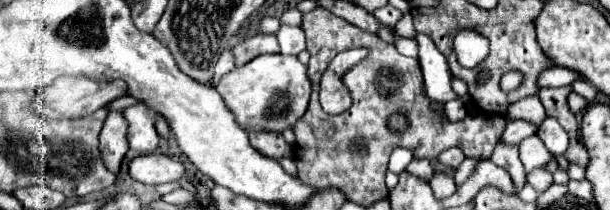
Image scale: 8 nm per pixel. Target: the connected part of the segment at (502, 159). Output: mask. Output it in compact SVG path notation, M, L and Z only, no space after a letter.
M499 142L495 146L495 152L491 156L491 162L495 162L497 166L505 168L515 184L515 194L519 194L523 190L523 186L527 184L527 172L519 160L519 152L517 146L505 146L503 142Z

